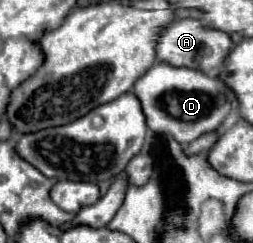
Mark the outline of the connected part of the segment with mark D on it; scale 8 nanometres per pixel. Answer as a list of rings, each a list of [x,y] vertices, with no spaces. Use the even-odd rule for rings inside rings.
[[[156,62],[142,78],[138,78],[134,94],[138,94],[142,102],[148,128],[156,134],[170,134],[182,144],[220,128],[226,114],[236,110],[234,92],[224,84],[222,72],[202,74],[190,68],[174,68],[164,62]]]

